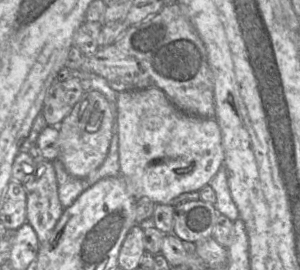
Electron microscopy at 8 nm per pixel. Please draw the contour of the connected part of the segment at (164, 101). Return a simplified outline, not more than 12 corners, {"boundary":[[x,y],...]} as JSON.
{"boundary":[[118,92],[120,176],[170,204],[224,167],[217,121]]}

